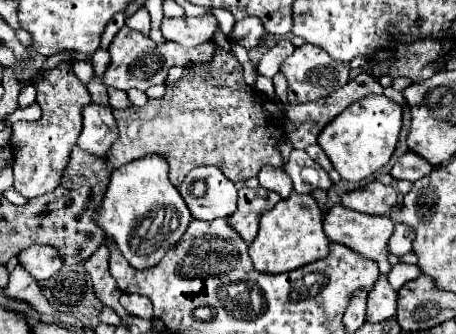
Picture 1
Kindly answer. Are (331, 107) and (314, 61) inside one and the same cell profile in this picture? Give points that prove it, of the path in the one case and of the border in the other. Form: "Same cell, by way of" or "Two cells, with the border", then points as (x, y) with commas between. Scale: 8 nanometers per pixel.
Two cells, with the border (290, 105), (305, 104), (306, 102), (315, 102), (316, 100), (330, 97), (330, 94), (343, 88), (349, 81)

